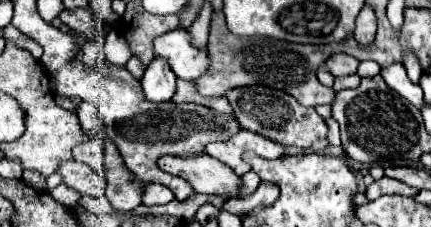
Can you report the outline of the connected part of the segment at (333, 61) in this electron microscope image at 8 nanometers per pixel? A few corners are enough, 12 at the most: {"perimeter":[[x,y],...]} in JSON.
{"perimeter":[[332,54],[326,68],[334,76],[354,74],[358,60],[348,54]]}

